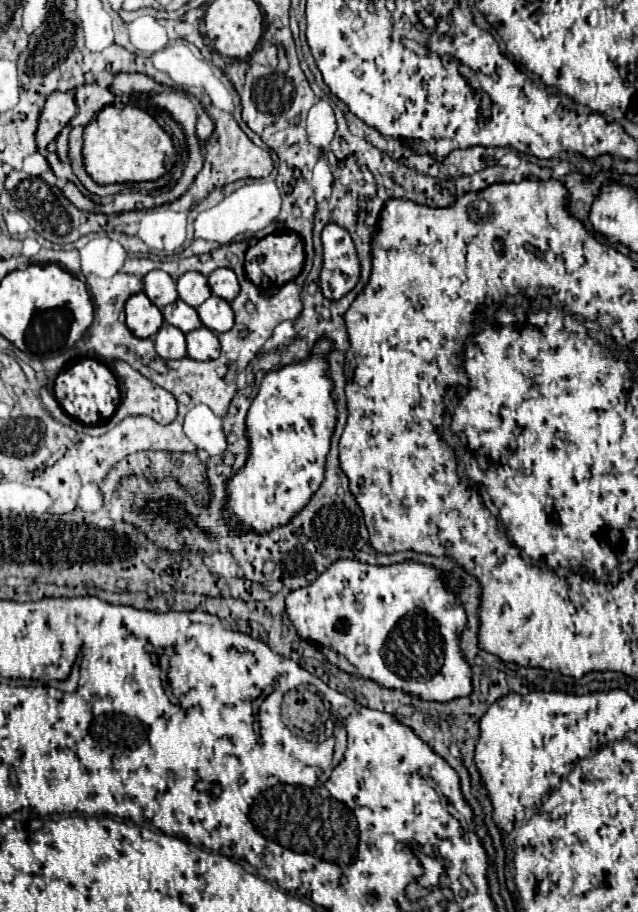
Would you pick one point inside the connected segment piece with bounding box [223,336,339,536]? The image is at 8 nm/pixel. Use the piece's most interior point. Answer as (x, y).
(289, 426)

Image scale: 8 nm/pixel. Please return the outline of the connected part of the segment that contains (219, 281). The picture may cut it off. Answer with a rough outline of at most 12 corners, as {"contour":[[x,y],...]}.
{"contour":[[229,268],[211,272],[209,288],[227,302],[239,294]]}

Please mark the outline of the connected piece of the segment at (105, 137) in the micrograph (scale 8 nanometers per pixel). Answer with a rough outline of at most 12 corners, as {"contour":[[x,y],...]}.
{"contour":[[109,104],[85,126],[97,184],[157,180],[173,140],[143,108]]}

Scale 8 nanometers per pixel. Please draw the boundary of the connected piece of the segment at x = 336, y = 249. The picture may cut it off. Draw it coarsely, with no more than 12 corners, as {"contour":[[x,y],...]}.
{"contour":[[327,224],[321,234],[319,287],[341,300],[361,276],[349,232]]}

